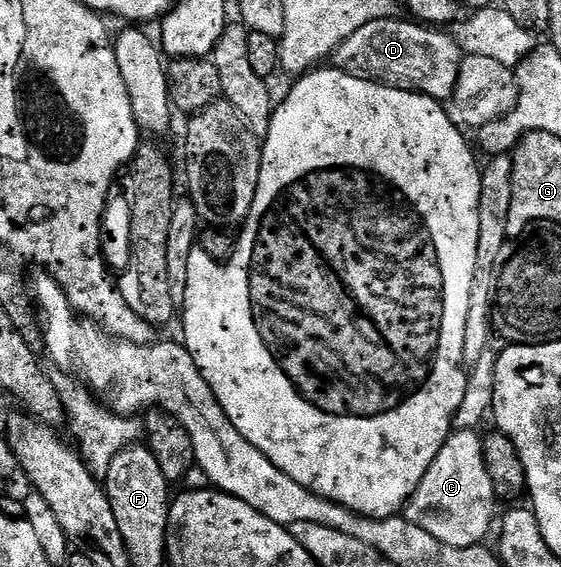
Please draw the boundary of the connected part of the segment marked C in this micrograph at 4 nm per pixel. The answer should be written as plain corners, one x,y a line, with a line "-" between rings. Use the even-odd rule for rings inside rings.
455,430
445,440
437,460
429,464
425,480
417,484
413,496
405,507
405,517
417,528
425,528
429,536
453,548
478,546
491,530
495,518
497,499
485,468
483,439
475,430

